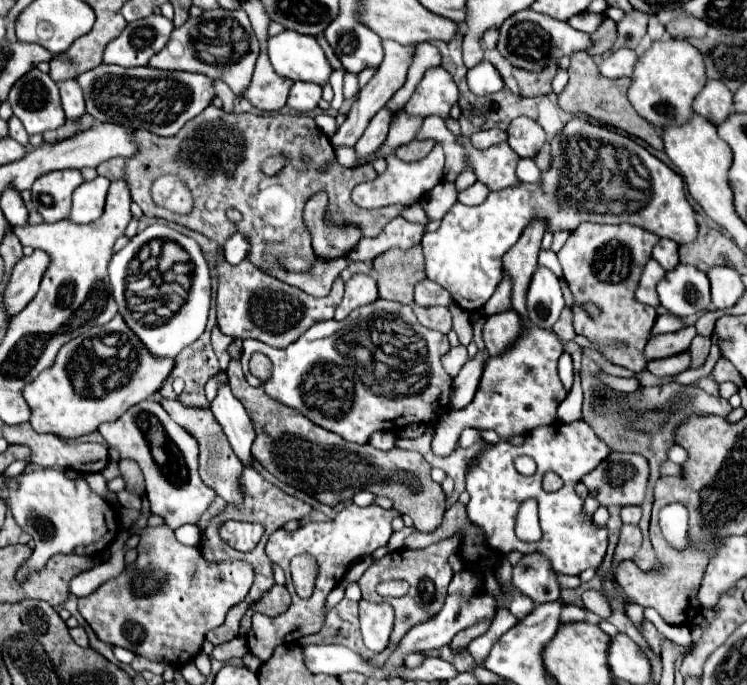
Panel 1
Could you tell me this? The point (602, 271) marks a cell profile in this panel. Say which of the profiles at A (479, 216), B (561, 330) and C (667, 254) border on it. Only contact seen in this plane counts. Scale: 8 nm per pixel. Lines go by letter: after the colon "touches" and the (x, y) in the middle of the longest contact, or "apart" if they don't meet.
A: touches (618, 224)
B: touches (572, 323)
C: touches (653, 247)

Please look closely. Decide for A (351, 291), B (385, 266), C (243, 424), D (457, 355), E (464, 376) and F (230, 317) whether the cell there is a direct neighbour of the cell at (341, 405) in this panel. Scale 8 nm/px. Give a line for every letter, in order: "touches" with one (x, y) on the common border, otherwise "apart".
A: touches (356, 308)
B: touches (395, 301)
C: apart
D: touches (442, 364)
E: touches (450, 393)
F: touches (289, 343)

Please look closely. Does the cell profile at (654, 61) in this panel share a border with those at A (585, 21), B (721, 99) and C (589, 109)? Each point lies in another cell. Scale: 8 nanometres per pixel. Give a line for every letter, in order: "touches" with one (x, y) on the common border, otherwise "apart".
A: apart
B: touches (696, 96)
C: touches (636, 111)

